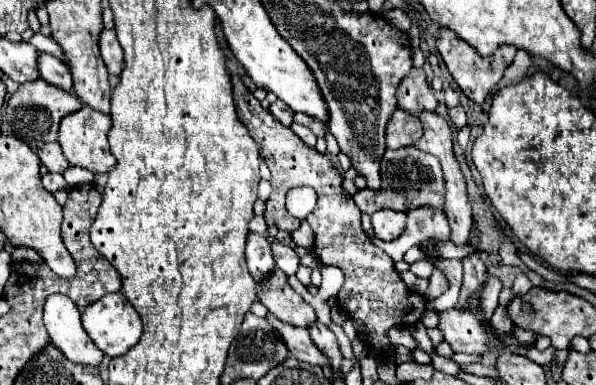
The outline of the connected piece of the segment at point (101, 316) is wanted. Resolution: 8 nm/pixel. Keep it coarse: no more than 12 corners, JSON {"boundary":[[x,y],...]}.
{"boundary":[[121,291],[81,313],[87,335],[107,357],[127,353],[143,331]]}

